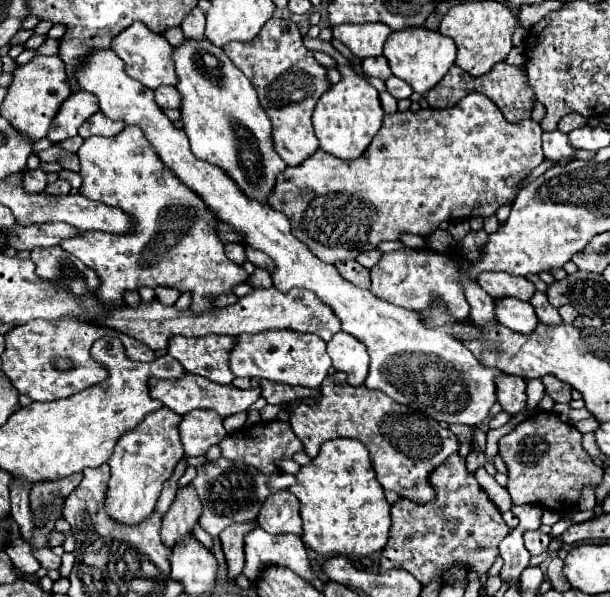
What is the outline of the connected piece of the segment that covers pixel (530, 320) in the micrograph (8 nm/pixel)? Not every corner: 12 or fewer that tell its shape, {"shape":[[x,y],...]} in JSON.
{"shape":[[495,300],[499,324],[529,334],[539,318],[529,302]]}

